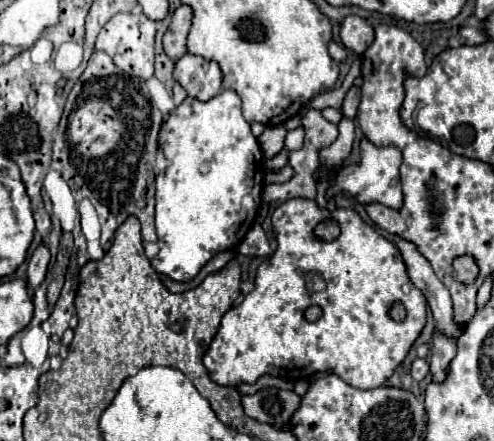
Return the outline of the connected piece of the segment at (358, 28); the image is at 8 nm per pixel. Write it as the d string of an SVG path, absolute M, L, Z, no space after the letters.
M350 14L340 22L340 38L348 50L362 54L372 44L374 30L364 18Z

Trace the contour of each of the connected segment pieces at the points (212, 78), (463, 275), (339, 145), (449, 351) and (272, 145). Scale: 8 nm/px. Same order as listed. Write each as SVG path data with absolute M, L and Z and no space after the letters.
M184 54L174 66L174 80L196 100L210 100L222 88L222 72L216 62Z
M462 256L462 258L456 258L454 260L454 274L458 280L462 282L472 282L478 274L478 268L476 268L476 262L470 258L470 256Z
M342 118L338 140L334 144L330 144L330 148L324 148L320 152L320 156L324 156L322 164L328 166L328 168L342 164L352 150L352 142L354 142L354 122L348 120L348 118Z
M438 328L432 334L432 348L430 348L430 370L434 380L442 382L446 378L446 370L450 360L456 356L456 340Z
M268 126L262 136L258 138L260 142L260 148L264 152L264 156L270 160L272 156L276 156L276 152L280 152L284 148L284 132L282 132L282 126Z

